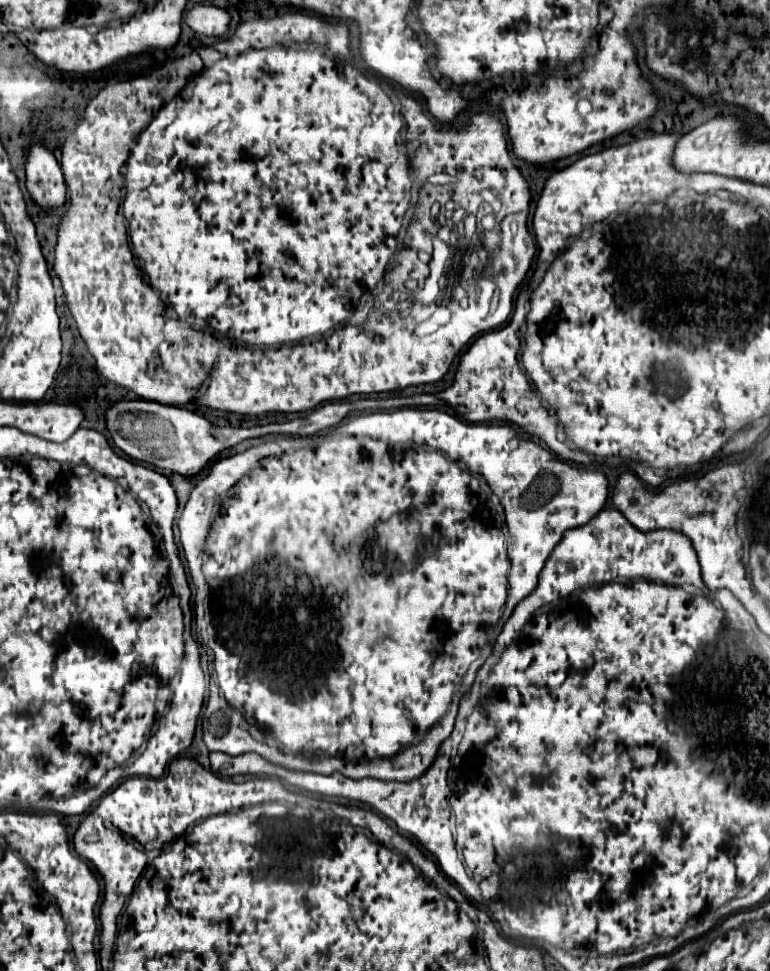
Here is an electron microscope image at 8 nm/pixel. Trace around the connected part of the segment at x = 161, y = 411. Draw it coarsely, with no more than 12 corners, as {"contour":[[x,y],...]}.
{"contour":[[149,400],[109,408],[129,458],[197,476],[237,428]]}

